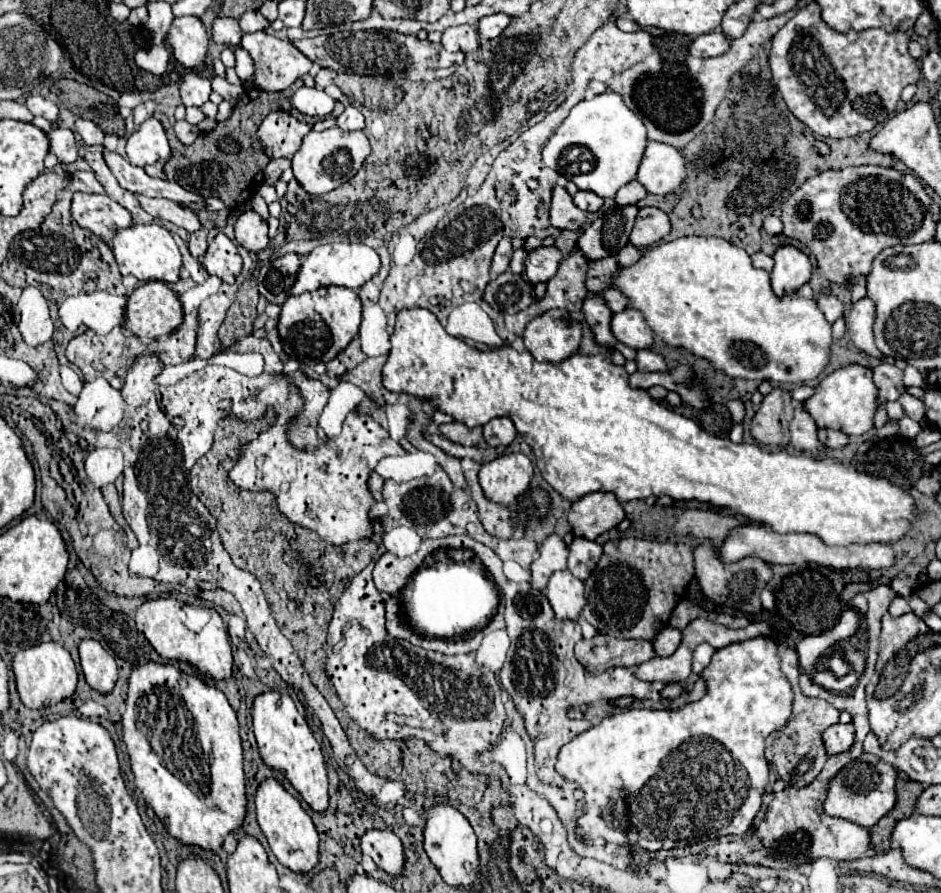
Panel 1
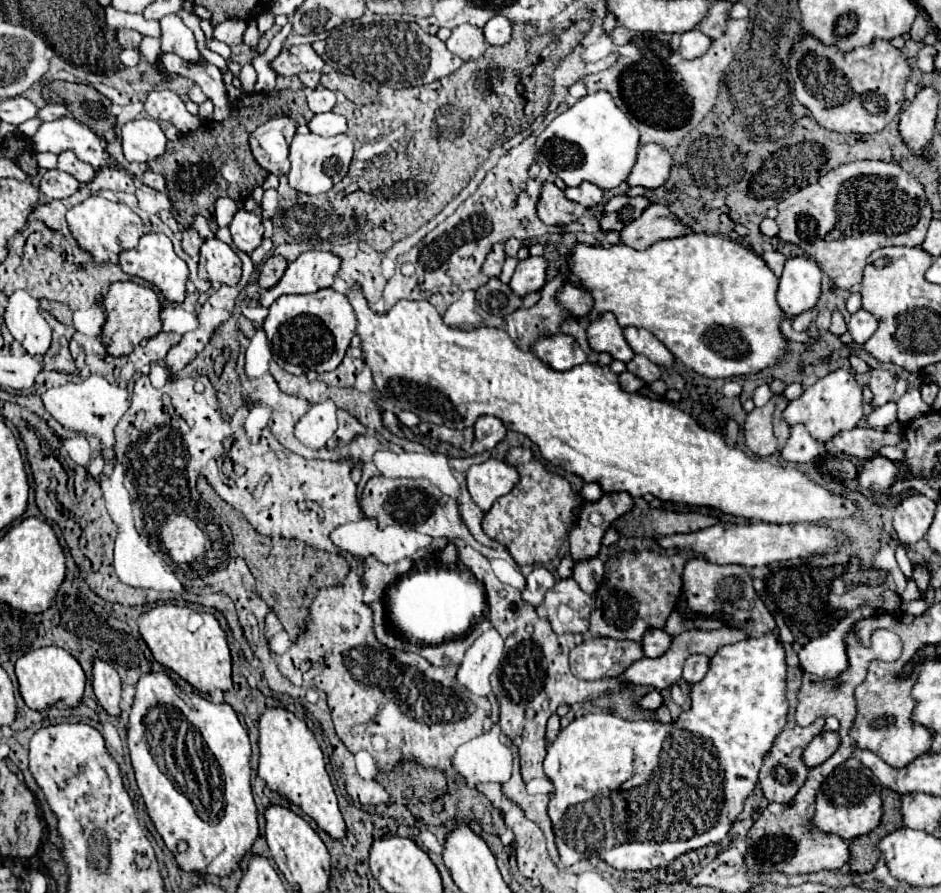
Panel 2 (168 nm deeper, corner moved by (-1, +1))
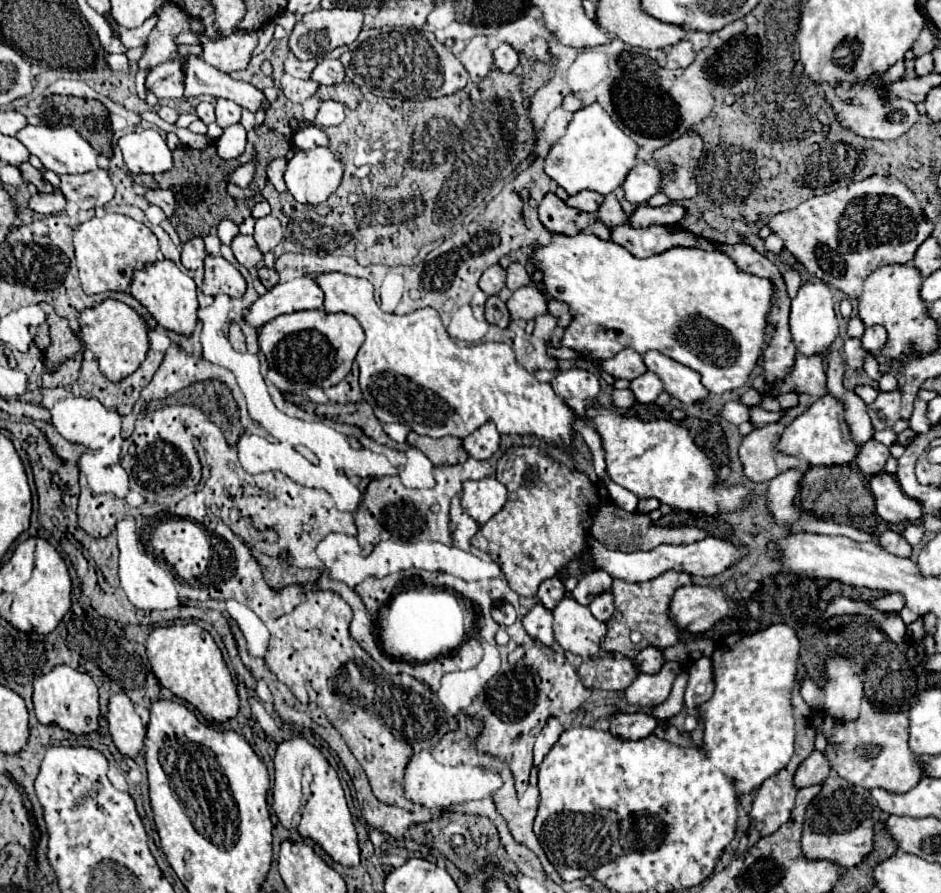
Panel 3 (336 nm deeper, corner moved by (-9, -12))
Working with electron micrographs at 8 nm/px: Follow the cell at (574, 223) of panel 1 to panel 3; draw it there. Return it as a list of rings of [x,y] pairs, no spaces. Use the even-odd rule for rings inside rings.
[[[547,193],[539,205],[539,221],[551,231],[561,235],[577,235],[593,223],[593,215],[567,207],[557,195]]]

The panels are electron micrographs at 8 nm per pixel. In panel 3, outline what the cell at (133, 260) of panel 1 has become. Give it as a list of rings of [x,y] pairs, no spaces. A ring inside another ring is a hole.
[[[161,259],[149,263],[145,269],[135,271],[131,281],[131,295],[141,301],[149,313],[169,331],[191,335],[197,325],[197,295],[195,295],[195,281],[185,275],[173,261]]]

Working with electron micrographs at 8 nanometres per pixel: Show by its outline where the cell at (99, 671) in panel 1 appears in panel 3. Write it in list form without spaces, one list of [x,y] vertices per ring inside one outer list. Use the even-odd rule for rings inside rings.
[[[115,693],[109,697],[109,733],[117,745],[117,749],[127,757],[137,757],[143,739],[145,739],[145,727],[139,719],[139,715],[133,709],[133,703],[123,693]]]

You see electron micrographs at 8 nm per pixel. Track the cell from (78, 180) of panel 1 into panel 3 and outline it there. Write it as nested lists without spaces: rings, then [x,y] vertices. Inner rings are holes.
[[[55,189],[53,193],[37,193],[29,201],[31,209],[37,213],[43,213],[43,215],[53,215],[53,213],[63,211],[65,203],[67,203],[67,199],[65,199],[63,191],[59,191],[59,189]]]

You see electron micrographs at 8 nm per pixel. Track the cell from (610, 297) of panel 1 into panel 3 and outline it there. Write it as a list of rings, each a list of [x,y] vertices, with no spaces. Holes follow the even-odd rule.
[[[549,299],[549,305],[547,307],[549,307],[549,313],[559,319],[559,325],[561,327],[567,327],[571,323],[571,311],[569,311],[569,307],[565,303],[559,303],[555,299]]]

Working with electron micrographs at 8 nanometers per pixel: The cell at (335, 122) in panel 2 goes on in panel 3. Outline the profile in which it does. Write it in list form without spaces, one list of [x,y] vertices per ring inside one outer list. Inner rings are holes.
[[[307,125],[305,129],[297,131],[293,137],[291,137],[293,145],[299,147],[299,149],[313,149],[317,145],[327,145],[327,135],[321,127],[317,125]]]

